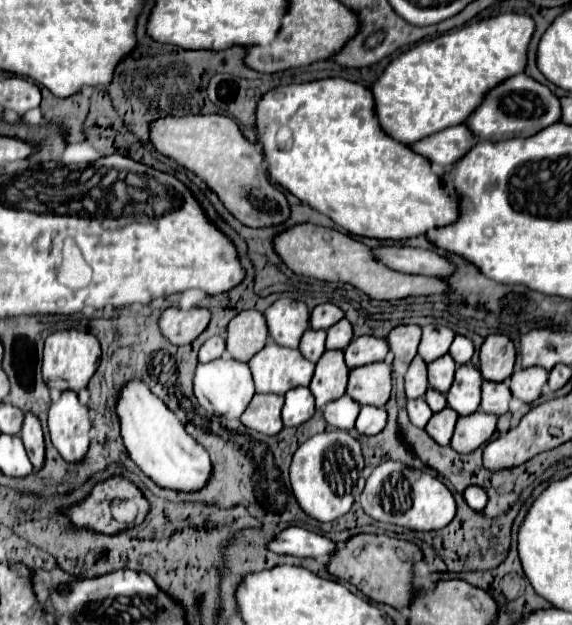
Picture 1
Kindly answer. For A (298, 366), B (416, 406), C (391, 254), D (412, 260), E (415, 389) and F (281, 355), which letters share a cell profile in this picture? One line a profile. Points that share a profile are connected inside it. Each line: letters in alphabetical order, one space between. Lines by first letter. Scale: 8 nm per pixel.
A F
B
C D
E

